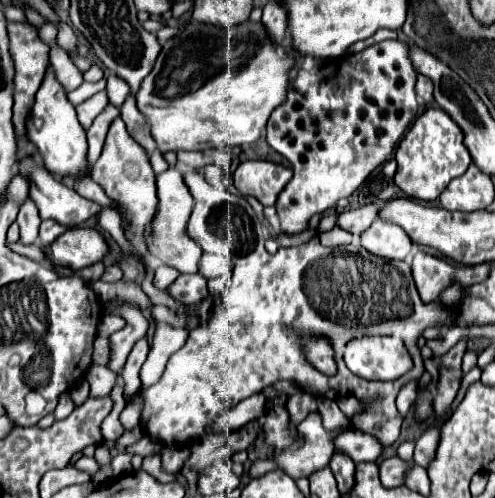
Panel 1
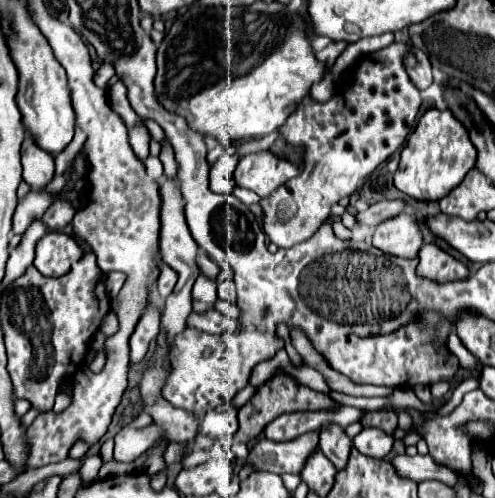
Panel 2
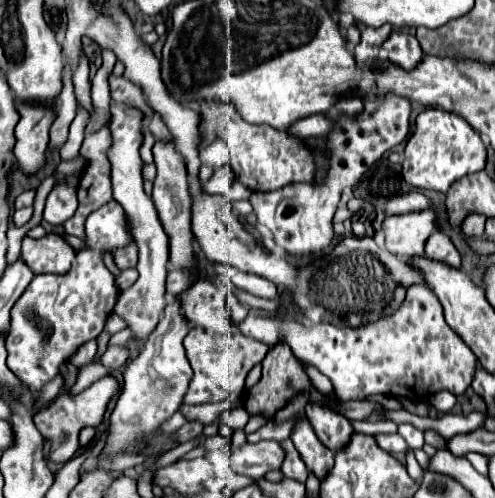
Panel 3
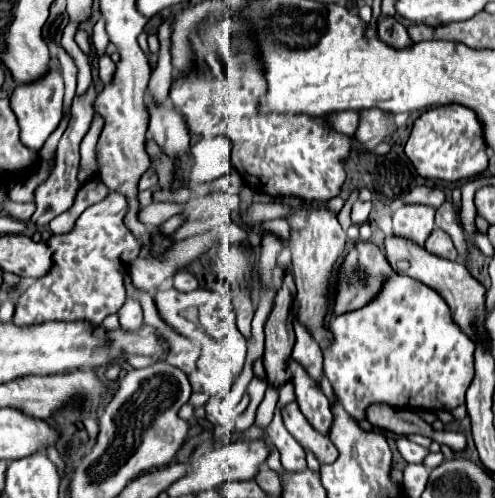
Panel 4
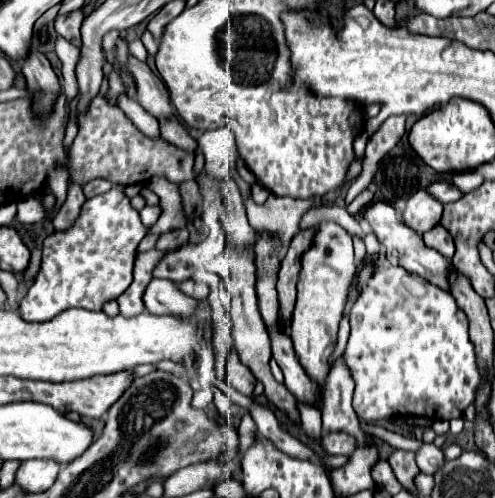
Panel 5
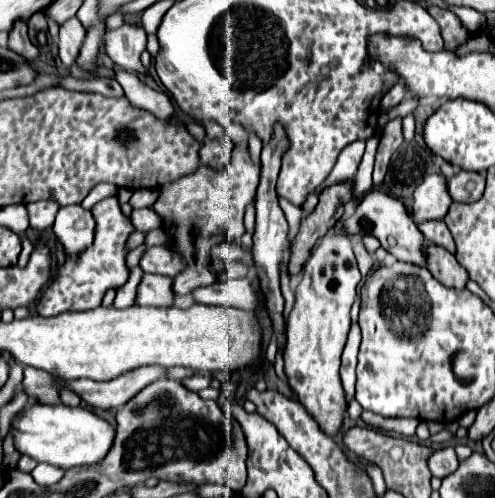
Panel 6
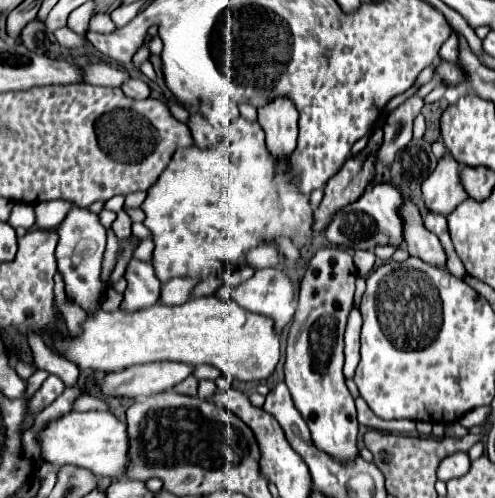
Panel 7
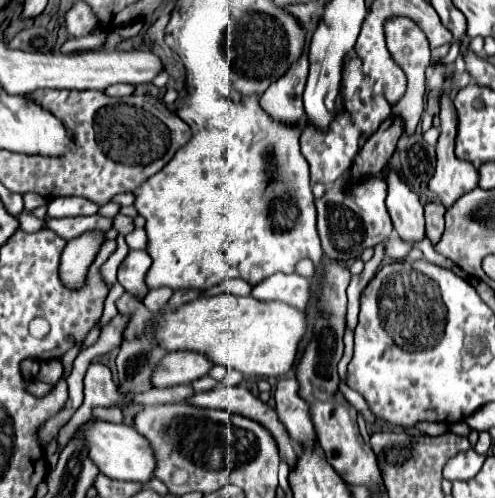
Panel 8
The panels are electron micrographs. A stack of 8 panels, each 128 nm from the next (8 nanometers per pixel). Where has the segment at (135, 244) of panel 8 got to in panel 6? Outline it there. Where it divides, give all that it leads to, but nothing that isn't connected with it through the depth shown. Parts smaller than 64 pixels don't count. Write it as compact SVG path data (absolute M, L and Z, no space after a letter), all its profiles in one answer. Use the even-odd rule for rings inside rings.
M156 246L156 248L148 248L144 252L144 256L140 260L140 268L150 274L174 278L176 274L180 274L186 268L186 260L182 258L182 254L166 248L166 246Z

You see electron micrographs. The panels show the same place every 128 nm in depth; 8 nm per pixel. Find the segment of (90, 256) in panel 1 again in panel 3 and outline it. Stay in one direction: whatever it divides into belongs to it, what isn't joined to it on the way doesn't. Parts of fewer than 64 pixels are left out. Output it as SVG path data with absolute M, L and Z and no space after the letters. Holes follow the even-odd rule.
M46 234L38 240L24 238L20 256L34 274L64 274L72 264L74 248L62 236Z

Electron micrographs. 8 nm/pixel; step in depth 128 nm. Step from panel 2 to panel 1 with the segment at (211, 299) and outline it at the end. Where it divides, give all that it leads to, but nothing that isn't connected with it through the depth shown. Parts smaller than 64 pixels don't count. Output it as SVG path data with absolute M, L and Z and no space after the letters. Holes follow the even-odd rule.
M180 274L172 288L166 288L166 294L170 294L180 304L196 304L208 296L206 278L202 274Z

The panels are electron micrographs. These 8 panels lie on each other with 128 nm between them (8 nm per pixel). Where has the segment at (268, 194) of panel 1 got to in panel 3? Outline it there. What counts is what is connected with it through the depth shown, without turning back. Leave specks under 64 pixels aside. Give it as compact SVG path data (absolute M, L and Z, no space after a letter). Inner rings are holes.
M200 100L202 110L202 130L206 138L212 138L212 132L218 138L224 138L230 152L230 166L236 178L250 190L272 192L294 182L314 182L314 160L310 150L288 132L278 132L270 126L252 126L246 124L232 106Z

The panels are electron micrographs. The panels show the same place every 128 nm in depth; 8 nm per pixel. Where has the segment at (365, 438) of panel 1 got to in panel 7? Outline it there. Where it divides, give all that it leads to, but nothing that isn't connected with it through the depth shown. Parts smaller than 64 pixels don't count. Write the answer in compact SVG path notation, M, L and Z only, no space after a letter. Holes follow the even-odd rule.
M454 452L452 456L446 456L438 466L438 480L450 480L460 478L470 470L470 458L466 452Z

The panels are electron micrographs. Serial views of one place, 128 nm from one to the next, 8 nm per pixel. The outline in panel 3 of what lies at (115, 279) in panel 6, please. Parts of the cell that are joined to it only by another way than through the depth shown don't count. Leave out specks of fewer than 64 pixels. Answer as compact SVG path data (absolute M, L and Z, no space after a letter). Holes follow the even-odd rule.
M108 202L86 220L86 250L76 252L70 272L64 276L58 274L40 274L28 284L24 294L16 300L10 312L10 332L6 338L8 350L8 368L14 376L20 376L32 392L50 382L58 368L70 360L78 346L88 340L98 338L104 328L104 322L116 306L118 288L114 284L114 274L104 266L102 254L112 248L128 244L128 230L124 220L124 208L116 202Z

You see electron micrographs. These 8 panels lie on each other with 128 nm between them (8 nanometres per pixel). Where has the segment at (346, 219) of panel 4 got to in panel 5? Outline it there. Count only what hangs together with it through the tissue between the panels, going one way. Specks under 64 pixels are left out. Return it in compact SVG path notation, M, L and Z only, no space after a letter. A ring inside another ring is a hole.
M390 116L382 122L382 126L370 136L368 144L366 144L366 156L362 162L362 174L350 184L348 192L346 192L346 206L372 182L372 176L378 168L378 162L400 142L400 138L404 136L404 124L406 124L406 116Z

